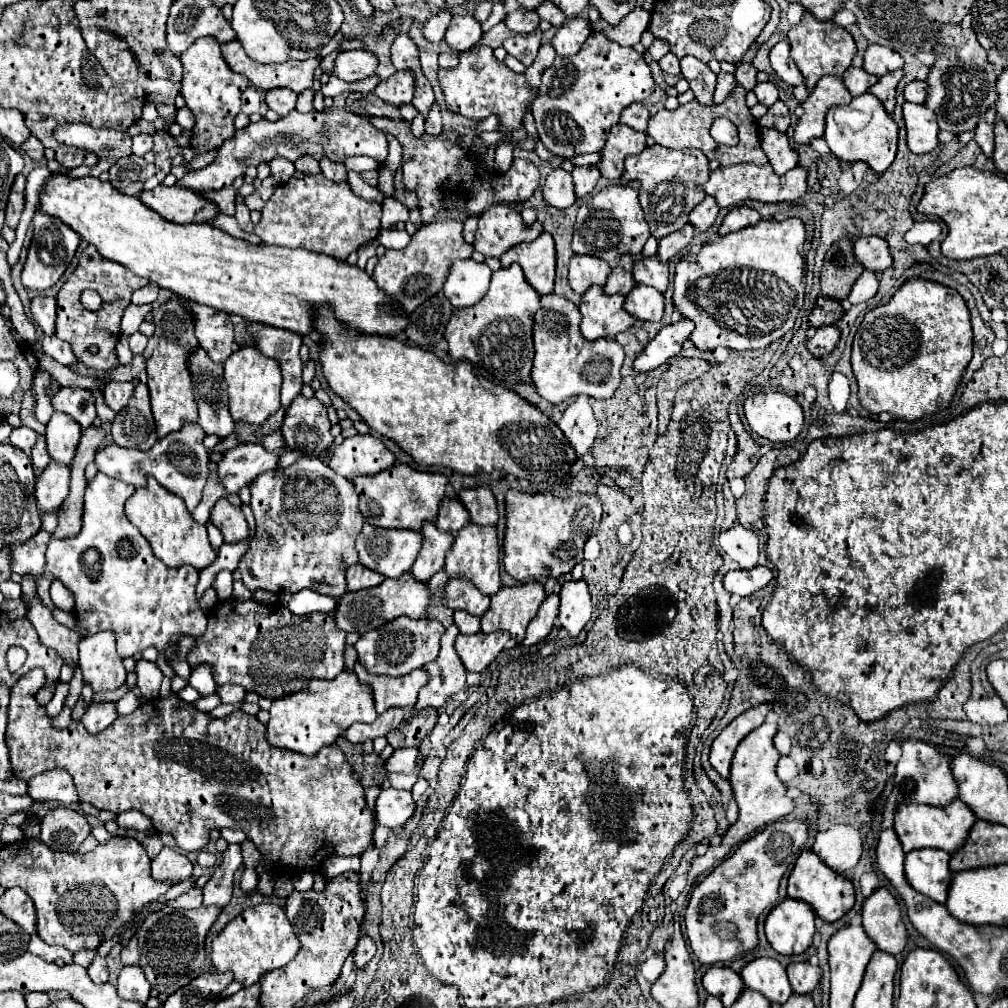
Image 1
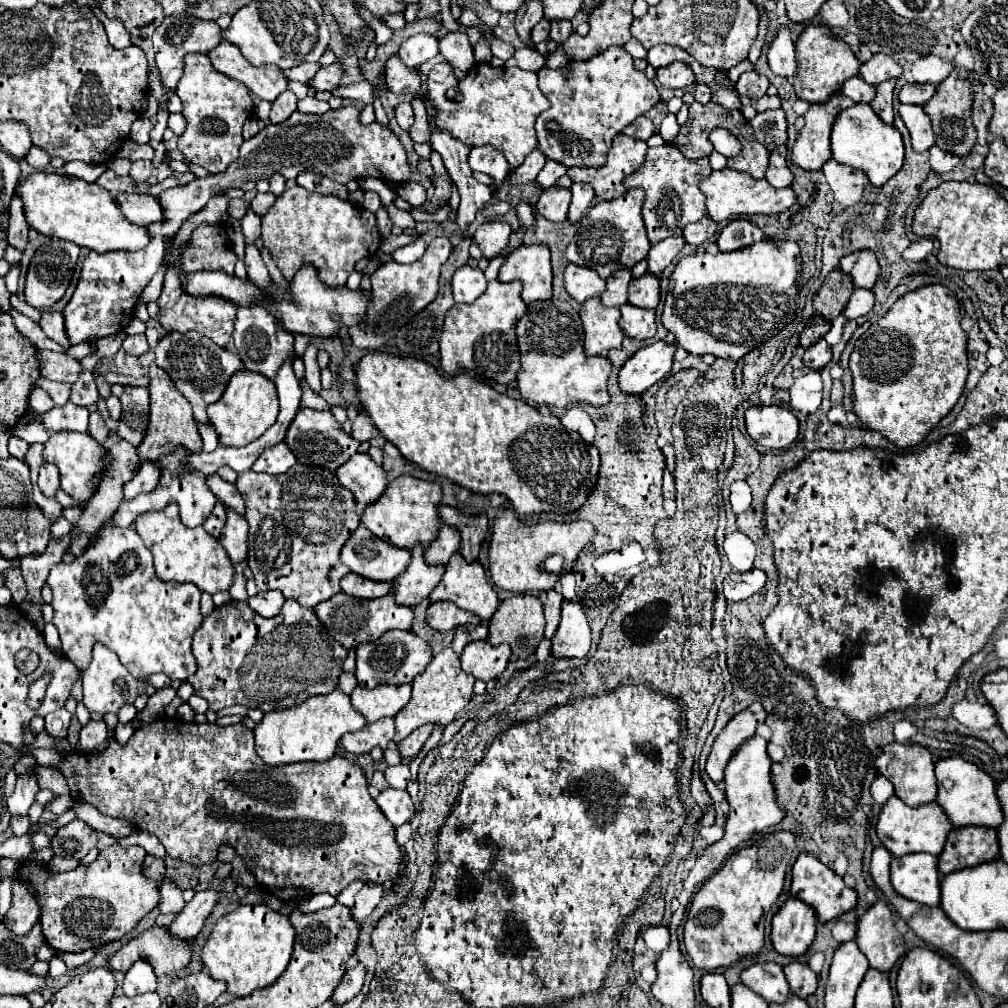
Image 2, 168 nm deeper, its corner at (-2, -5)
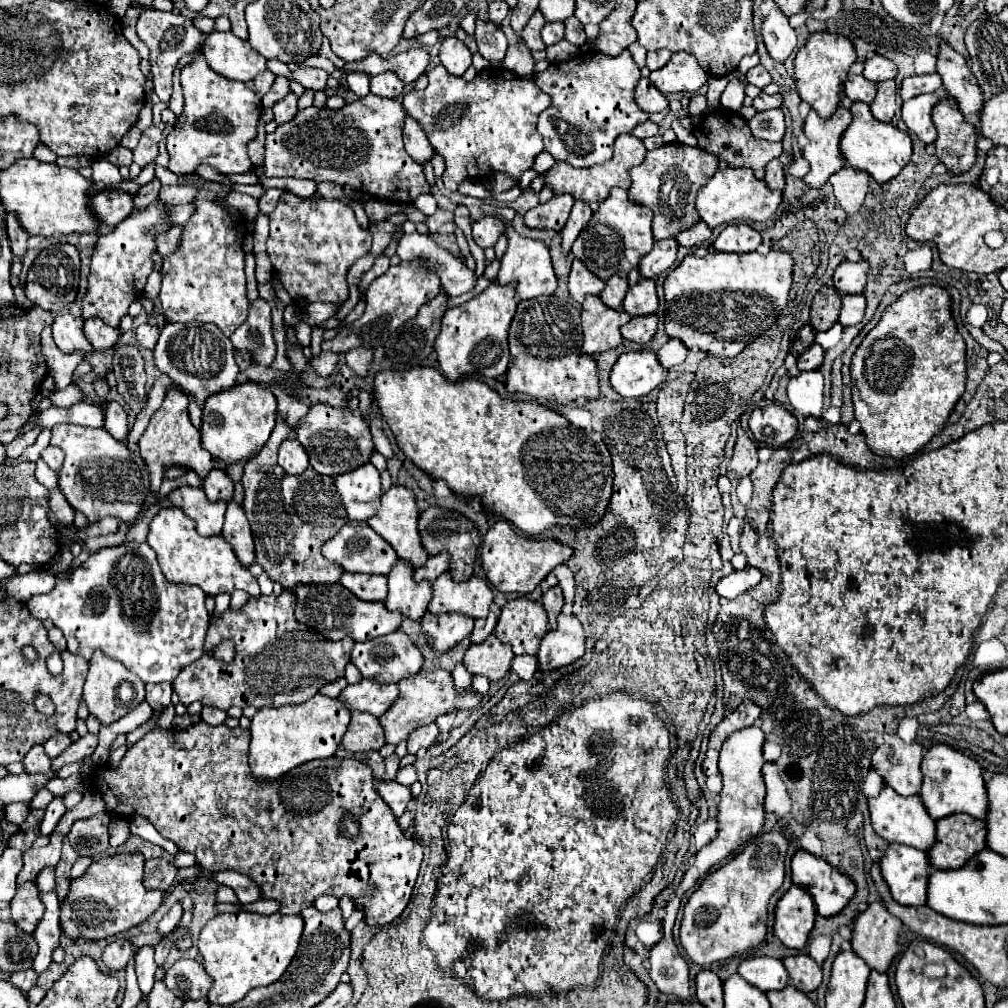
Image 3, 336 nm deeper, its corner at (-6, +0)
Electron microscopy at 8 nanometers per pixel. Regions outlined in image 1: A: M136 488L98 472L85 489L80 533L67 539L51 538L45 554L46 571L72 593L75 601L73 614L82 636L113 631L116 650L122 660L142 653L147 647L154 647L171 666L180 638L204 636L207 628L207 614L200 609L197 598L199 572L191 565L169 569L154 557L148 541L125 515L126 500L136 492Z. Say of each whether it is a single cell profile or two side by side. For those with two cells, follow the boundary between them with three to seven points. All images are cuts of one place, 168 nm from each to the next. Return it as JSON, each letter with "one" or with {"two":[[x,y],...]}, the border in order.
{"A":"one"}

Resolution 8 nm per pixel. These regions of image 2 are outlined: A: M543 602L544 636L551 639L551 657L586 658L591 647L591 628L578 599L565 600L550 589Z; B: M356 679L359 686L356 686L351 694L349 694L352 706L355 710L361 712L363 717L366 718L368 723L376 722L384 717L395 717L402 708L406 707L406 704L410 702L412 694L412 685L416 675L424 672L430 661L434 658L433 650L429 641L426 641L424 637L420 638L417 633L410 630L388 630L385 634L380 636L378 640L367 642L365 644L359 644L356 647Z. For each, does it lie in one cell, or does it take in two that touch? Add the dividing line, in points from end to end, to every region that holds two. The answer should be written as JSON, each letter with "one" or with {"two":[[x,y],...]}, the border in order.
{"A":{"two":[[564,599],[560,604],[558,625],[551,639]]},"B":{"two":[[410,683],[379,683],[370,688],[362,685],[359,686]]}}

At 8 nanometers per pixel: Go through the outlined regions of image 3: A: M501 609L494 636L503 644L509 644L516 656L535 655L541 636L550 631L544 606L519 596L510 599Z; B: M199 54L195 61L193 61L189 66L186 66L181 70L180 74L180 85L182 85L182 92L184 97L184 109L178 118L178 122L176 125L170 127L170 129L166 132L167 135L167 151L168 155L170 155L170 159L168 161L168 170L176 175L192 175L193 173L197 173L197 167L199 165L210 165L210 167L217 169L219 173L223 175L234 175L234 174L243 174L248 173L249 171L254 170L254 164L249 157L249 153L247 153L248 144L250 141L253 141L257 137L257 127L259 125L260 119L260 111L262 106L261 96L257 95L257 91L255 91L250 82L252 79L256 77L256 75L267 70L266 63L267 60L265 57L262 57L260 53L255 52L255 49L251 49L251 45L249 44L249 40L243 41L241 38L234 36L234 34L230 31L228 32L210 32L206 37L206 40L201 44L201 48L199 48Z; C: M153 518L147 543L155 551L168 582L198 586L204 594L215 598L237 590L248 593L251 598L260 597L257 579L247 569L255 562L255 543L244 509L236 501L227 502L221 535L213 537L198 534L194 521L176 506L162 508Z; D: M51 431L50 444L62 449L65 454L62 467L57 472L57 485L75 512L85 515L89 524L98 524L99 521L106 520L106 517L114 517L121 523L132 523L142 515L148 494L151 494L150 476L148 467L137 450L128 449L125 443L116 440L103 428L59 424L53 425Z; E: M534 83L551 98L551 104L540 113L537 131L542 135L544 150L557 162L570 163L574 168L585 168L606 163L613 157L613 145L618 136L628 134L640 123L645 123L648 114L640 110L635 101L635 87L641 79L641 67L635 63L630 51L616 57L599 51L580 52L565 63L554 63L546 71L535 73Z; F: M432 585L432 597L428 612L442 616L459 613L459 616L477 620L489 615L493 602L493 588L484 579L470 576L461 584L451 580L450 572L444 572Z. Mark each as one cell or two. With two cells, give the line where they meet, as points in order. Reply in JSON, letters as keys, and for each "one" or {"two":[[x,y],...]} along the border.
{"A":"one","B":{"two":[[201,53],[211,70],[225,78],[249,84]]},"C":{"two":[[221,534],[237,559],[247,567]]},"D":"one","E":"one","F":"one"}

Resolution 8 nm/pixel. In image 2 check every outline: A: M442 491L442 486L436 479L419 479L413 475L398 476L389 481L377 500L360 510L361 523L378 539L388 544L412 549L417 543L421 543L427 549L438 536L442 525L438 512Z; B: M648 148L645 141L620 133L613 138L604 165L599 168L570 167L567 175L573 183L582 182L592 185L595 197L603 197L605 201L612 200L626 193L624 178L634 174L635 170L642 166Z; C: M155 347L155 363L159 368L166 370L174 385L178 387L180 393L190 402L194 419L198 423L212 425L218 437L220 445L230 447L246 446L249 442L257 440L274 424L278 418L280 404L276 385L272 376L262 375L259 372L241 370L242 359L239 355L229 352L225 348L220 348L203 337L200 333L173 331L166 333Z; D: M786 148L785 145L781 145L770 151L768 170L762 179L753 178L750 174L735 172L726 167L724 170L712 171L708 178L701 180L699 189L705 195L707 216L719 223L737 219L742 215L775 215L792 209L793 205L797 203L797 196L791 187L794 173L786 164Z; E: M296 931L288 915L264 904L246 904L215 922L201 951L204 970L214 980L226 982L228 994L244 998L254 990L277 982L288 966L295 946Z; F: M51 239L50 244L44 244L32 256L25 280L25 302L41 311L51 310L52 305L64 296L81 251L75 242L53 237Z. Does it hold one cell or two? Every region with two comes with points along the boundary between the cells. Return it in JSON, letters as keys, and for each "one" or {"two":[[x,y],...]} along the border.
{"A":"one","B":"one","C":{"two":[[239,369],[227,381],[221,397],[217,401],[213,401],[206,408],[210,424]]},"D":{"two":[[765,176],[775,187],[790,187]]},"E":"one","F":"one"}

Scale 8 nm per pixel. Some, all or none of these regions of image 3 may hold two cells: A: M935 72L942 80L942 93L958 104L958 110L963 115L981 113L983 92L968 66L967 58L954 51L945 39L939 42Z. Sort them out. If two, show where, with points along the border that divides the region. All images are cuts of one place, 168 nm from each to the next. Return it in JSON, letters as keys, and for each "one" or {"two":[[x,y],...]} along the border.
{"A":"one"}

